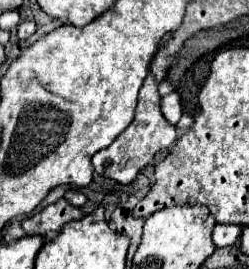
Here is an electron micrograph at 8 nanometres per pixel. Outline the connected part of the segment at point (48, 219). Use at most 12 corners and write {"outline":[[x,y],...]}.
{"outline":[[65,199],[23,219],[27,235],[59,233],[65,223],[83,217],[81,207]]}

